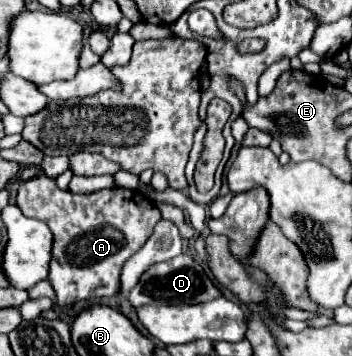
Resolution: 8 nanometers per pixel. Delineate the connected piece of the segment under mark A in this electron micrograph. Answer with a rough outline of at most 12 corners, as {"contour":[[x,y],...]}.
{"contour":[[59,190],[17,206],[53,232],[57,306],[115,296],[161,210],[139,190]]}

